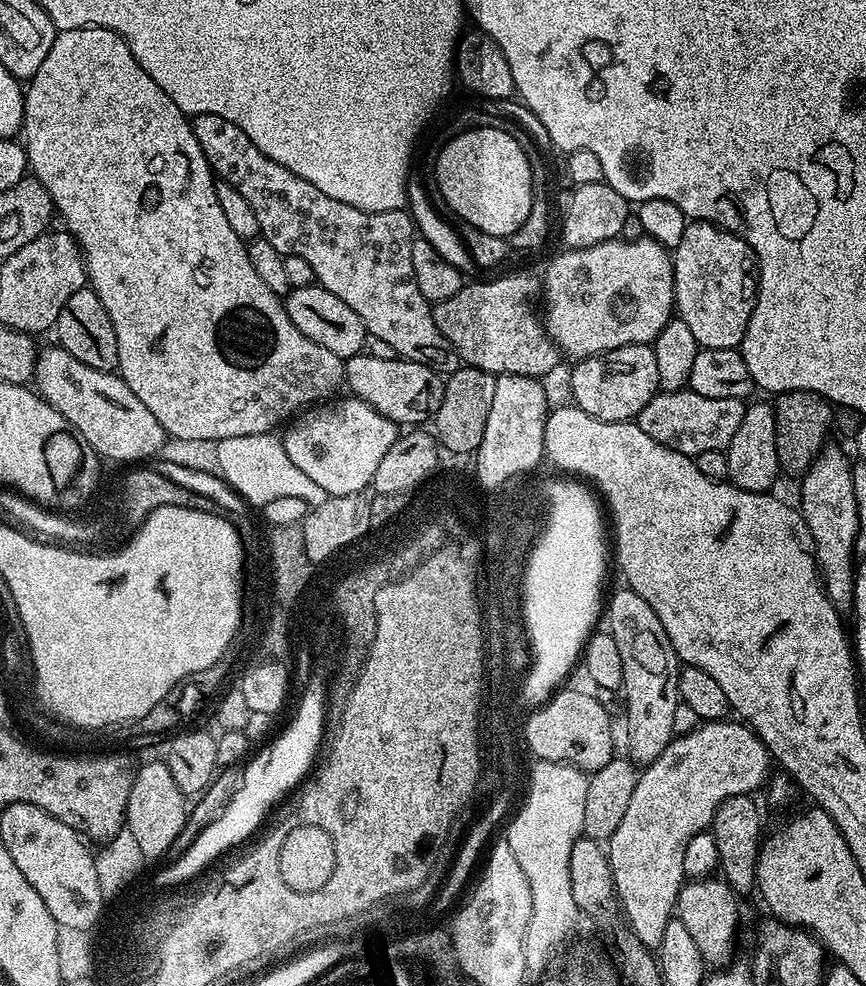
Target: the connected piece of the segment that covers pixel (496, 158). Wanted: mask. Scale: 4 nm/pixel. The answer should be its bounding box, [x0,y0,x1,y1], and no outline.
[434,128,533,238]

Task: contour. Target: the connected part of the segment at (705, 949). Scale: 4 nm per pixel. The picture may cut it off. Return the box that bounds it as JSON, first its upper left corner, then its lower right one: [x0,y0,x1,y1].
[674,878,740,966]

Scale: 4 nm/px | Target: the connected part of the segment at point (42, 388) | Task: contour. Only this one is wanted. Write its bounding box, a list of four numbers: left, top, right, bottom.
[34,346,166,462]

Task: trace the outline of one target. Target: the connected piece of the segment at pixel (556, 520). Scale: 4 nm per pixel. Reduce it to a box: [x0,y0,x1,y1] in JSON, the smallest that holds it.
[524,476,610,711]

